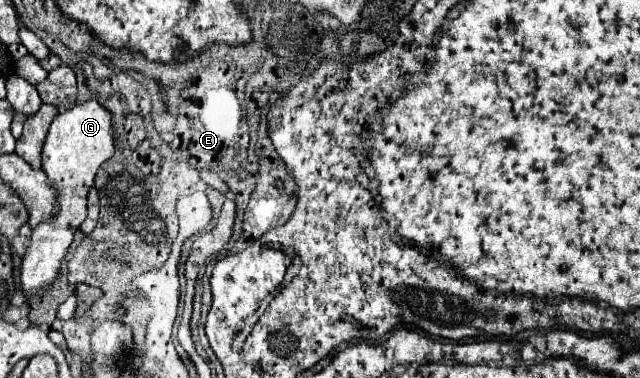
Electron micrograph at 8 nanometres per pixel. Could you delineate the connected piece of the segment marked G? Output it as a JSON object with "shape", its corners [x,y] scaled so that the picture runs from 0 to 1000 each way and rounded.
{"shape":[[[155,267],[123,272],[114,288],[95,294],[77,341],[67,384],[67,452],[86,484],[92,505],[95,558],[83,579],[73,579],[52,601],[48,648],[33,696],[33,765],[42,791],[64,780],[92,717],[92,701],[114,638],[117,611],[136,574],[136,511],[145,495],[145,474],[155,442],[180,405],[180,362],[173,299]]]}

